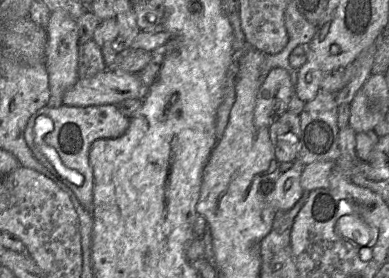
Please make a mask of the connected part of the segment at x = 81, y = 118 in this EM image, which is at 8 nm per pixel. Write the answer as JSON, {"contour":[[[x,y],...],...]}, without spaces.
{"contour":[[[104,104],[104,105],[93,105],[93,106],[49,106],[46,105],[34,113],[29,119],[26,129],[25,129],[25,140],[33,150],[43,151],[46,158],[49,157],[45,154],[46,148],[55,149],[56,153],[59,155],[62,163],[70,170],[76,173],[76,177],[69,178],[65,175],[60,174],[56,176],[57,179],[65,183],[77,196],[80,203],[88,210],[92,212],[93,209],[93,196],[94,196],[94,175],[93,169],[89,162],[89,151],[91,145],[98,139],[104,138],[117,138],[123,135],[128,129],[130,124],[130,118],[124,116],[117,105],[114,104]]]}

